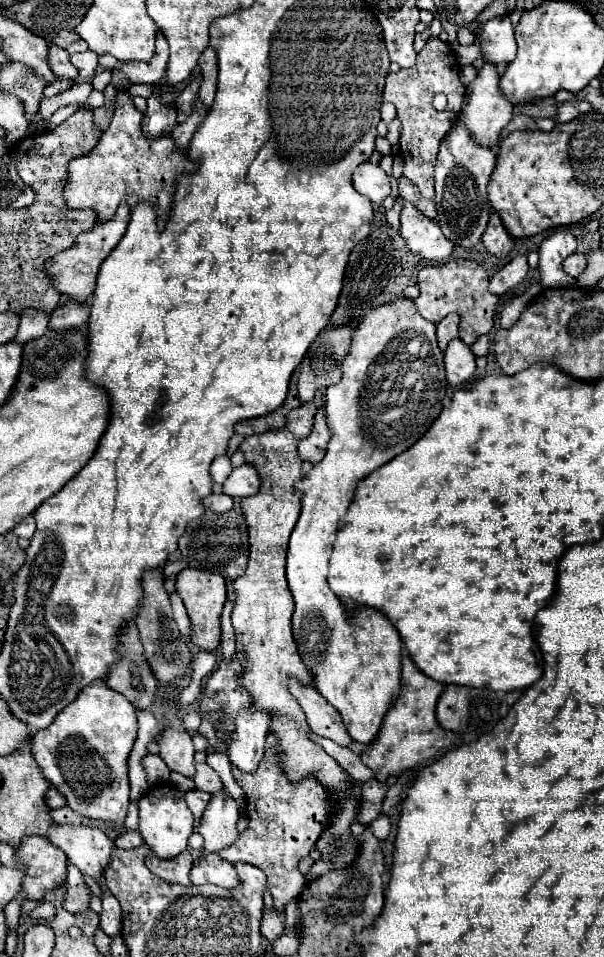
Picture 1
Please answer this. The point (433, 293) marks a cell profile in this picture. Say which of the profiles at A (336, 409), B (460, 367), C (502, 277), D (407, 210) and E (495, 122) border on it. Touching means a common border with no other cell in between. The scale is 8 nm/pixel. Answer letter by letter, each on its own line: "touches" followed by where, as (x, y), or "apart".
A: touches (422, 315)
B: touches (463, 342)
C: touches (491, 291)
D: touches (440, 263)
E: apart

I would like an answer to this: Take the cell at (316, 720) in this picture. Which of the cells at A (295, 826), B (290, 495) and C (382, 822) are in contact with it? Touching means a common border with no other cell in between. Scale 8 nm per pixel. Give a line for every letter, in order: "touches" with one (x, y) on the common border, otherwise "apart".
A: apart
B: touches (296, 699)
C: apart

